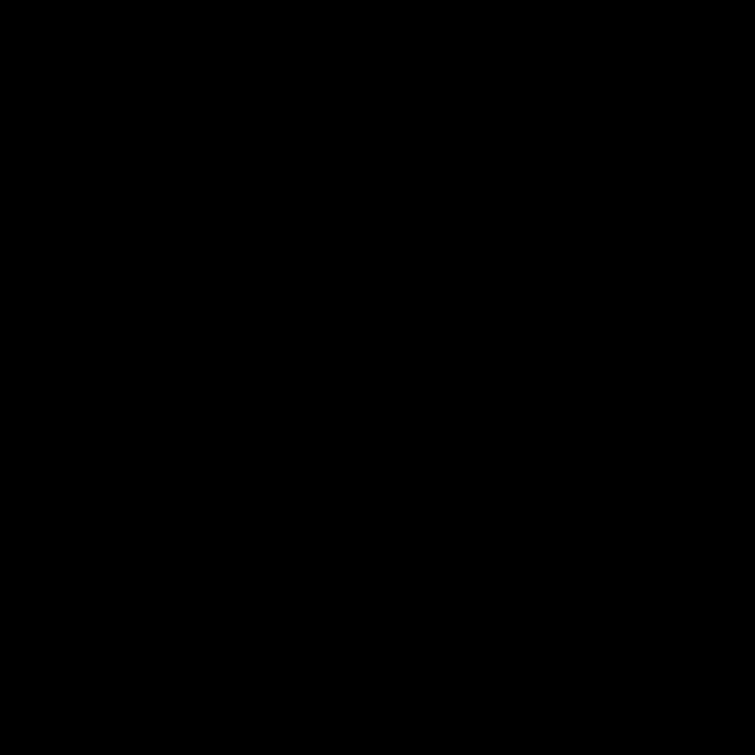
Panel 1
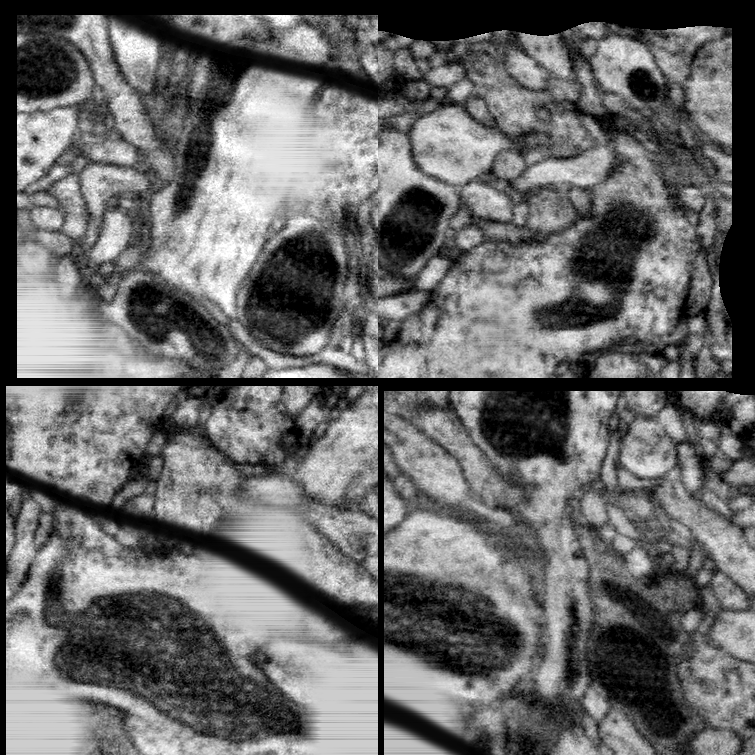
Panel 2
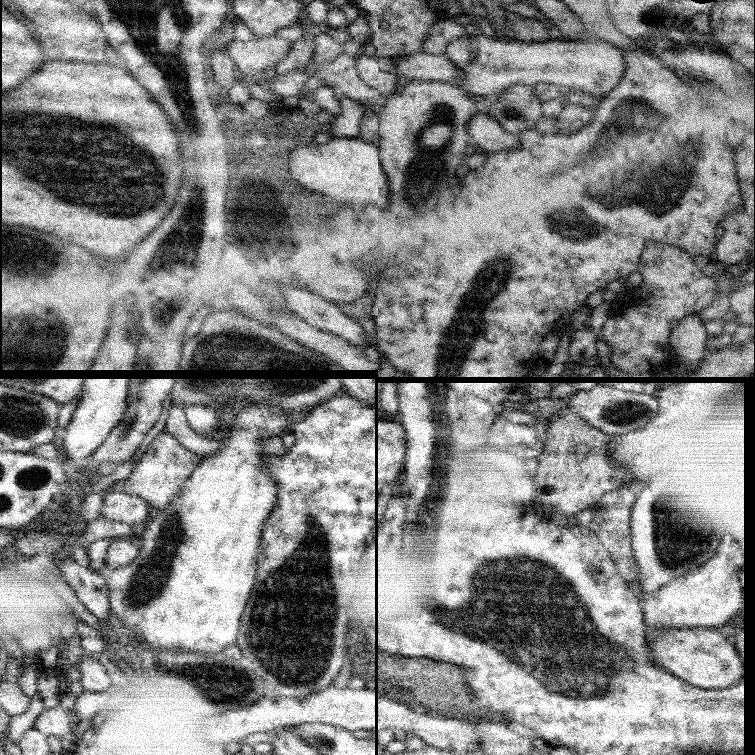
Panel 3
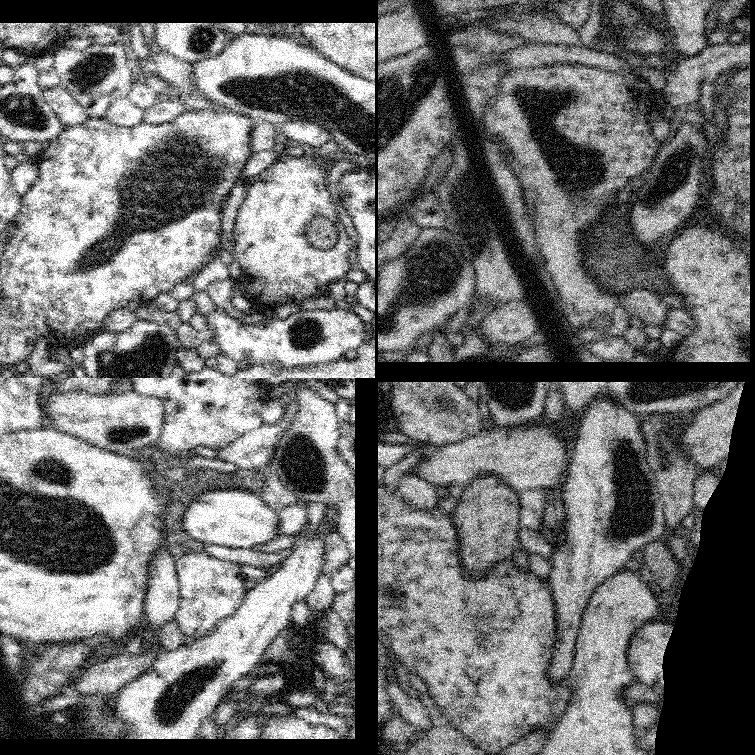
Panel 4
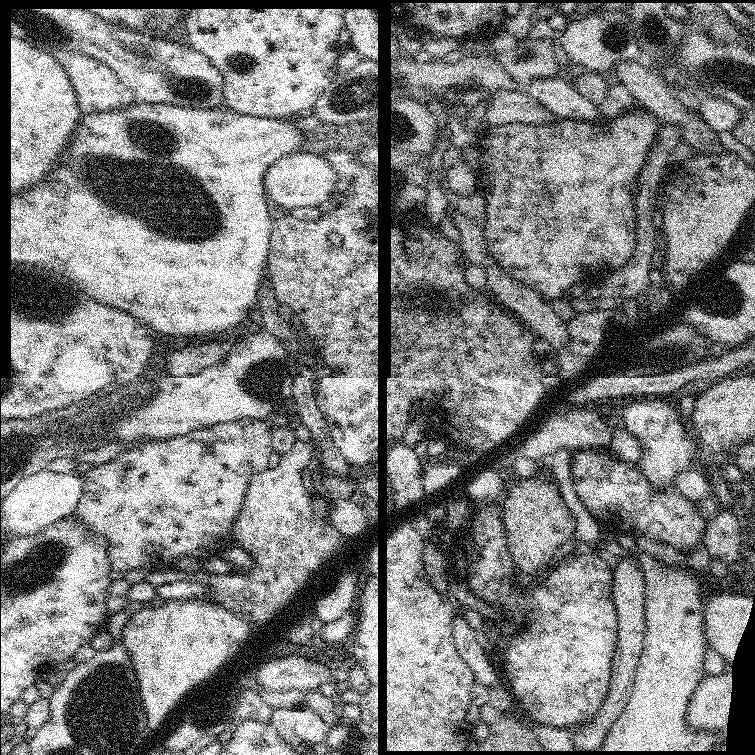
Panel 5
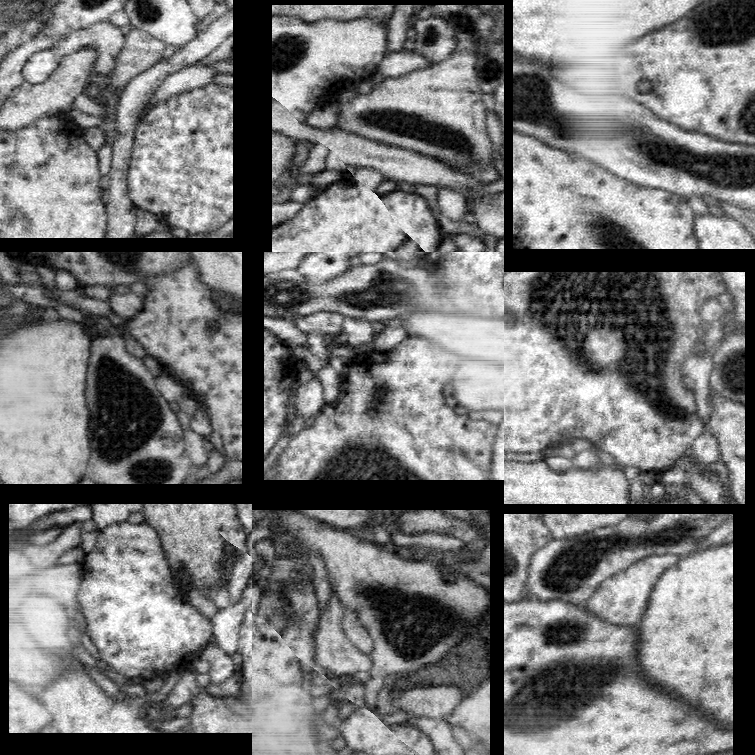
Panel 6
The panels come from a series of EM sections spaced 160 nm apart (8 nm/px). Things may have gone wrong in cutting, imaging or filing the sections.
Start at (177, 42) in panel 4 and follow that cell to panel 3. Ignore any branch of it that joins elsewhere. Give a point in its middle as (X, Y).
(638, 6)

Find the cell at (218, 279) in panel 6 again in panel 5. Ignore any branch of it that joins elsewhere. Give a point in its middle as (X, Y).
(37, 501)

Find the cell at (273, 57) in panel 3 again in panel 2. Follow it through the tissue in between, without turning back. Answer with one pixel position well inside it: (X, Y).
(753, 571)

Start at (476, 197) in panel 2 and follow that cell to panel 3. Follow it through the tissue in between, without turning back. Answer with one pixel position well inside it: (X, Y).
(518, 109)

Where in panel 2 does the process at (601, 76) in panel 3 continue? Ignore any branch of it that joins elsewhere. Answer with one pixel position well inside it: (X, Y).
(447, 144)

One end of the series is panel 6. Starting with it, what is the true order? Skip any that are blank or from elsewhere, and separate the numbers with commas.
6, 5, 4, 3, 2

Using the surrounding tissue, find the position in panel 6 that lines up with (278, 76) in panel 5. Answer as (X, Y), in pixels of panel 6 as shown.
(495, 284)

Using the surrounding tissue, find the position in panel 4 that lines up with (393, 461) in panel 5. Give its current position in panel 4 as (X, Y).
(682, 53)

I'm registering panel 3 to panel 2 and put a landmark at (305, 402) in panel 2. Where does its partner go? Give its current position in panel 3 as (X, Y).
(697, 323)

